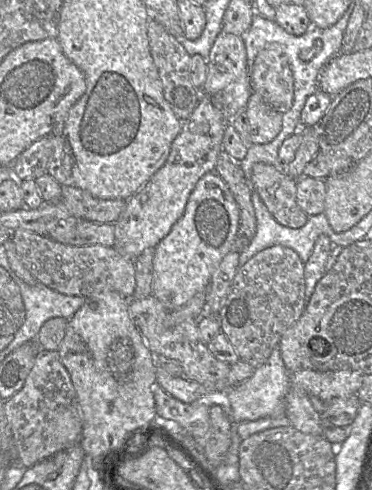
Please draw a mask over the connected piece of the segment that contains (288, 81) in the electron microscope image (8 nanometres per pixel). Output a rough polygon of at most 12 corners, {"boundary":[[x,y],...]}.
{"boundary":[[267,43],[251,69],[253,92],[283,114],[294,99],[288,57]]}

